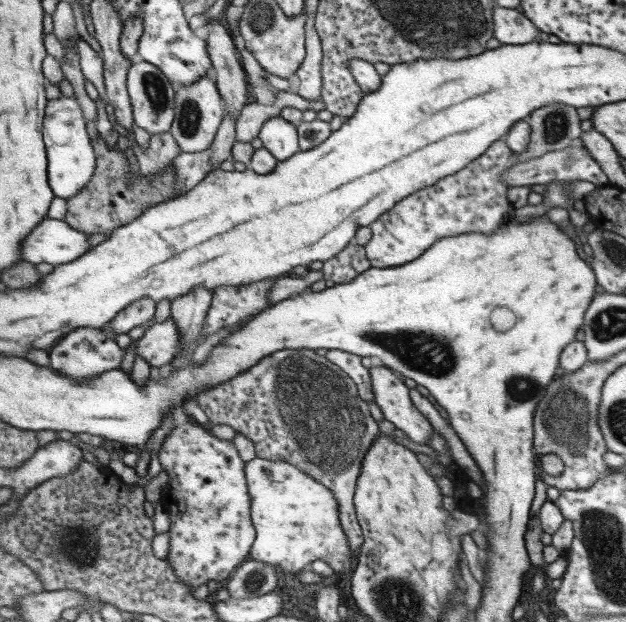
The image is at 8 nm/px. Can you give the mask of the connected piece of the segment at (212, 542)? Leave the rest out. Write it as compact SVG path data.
M192 420L176 426L172 434L166 436L158 458L169 477L161 498L171 520L168 531L170 553L166 560L171 562L184 585L196 589L208 581L216 581L219 586L224 586L236 569L250 558L257 539L251 516L253 509L247 480L247 461L244 461L233 440L218 439L202 424Z

